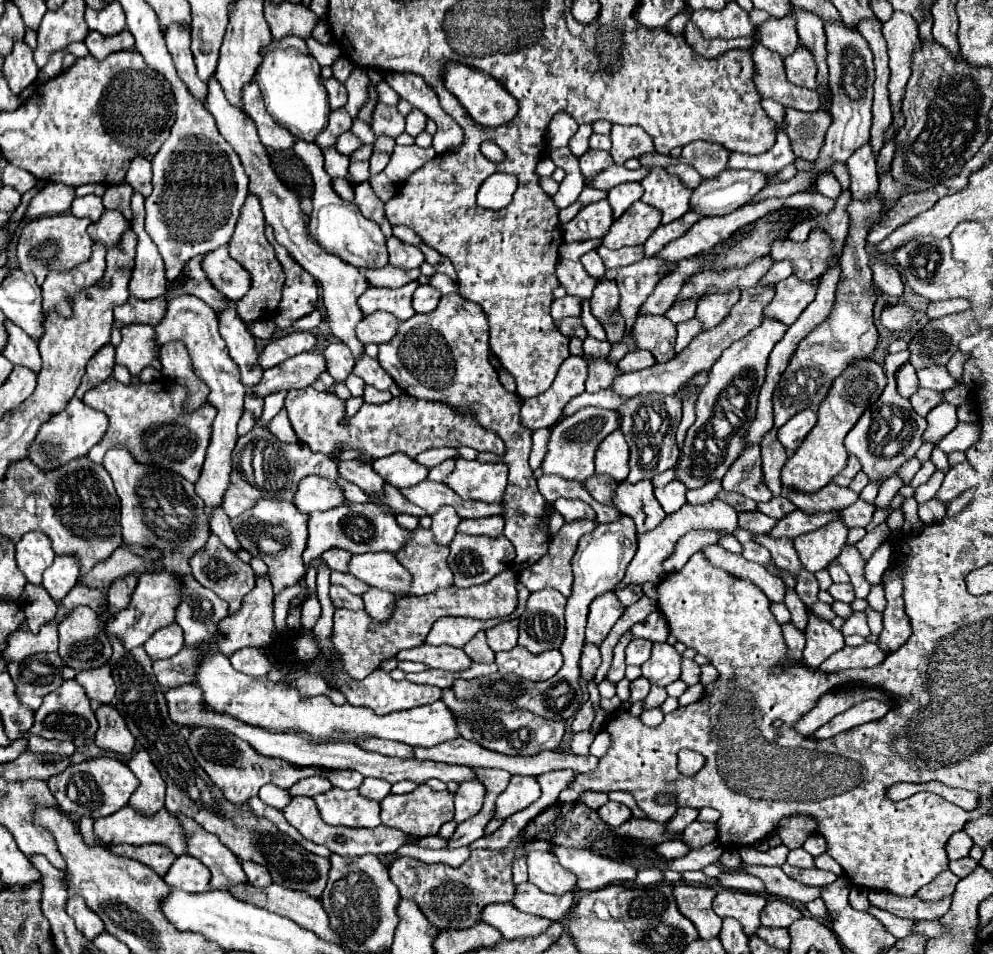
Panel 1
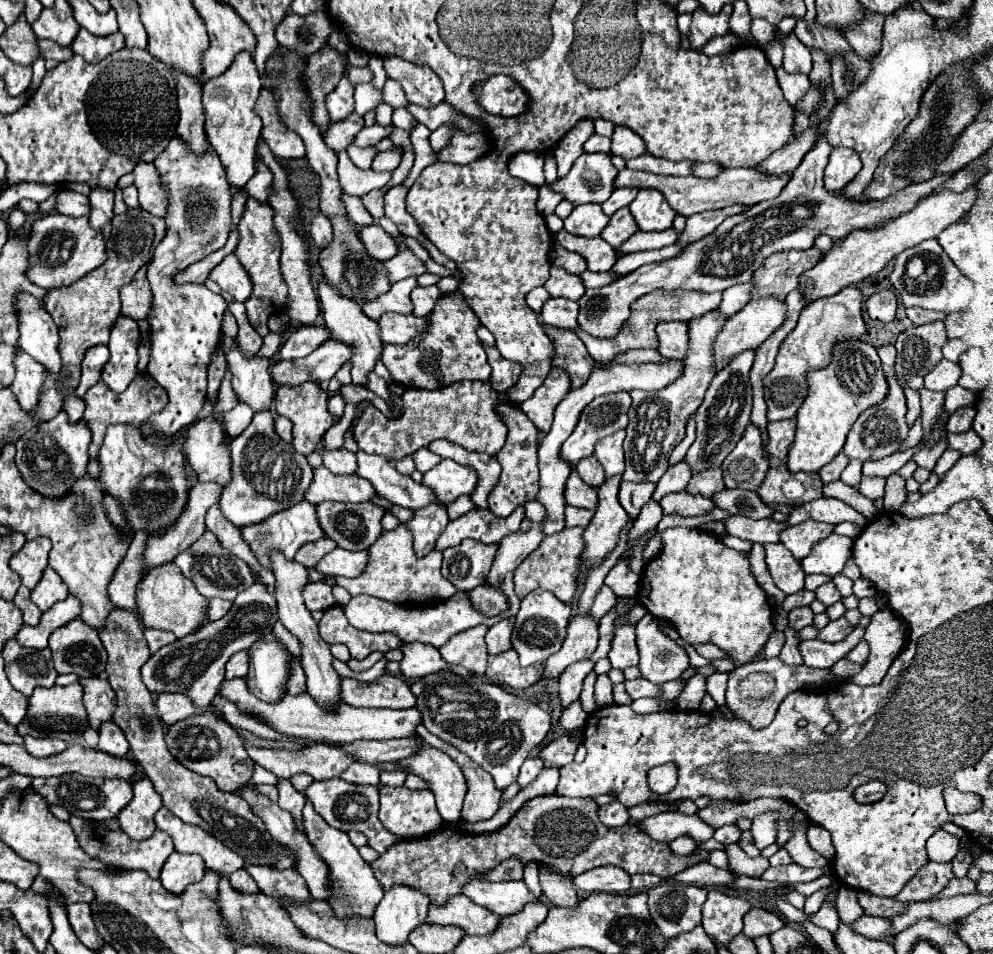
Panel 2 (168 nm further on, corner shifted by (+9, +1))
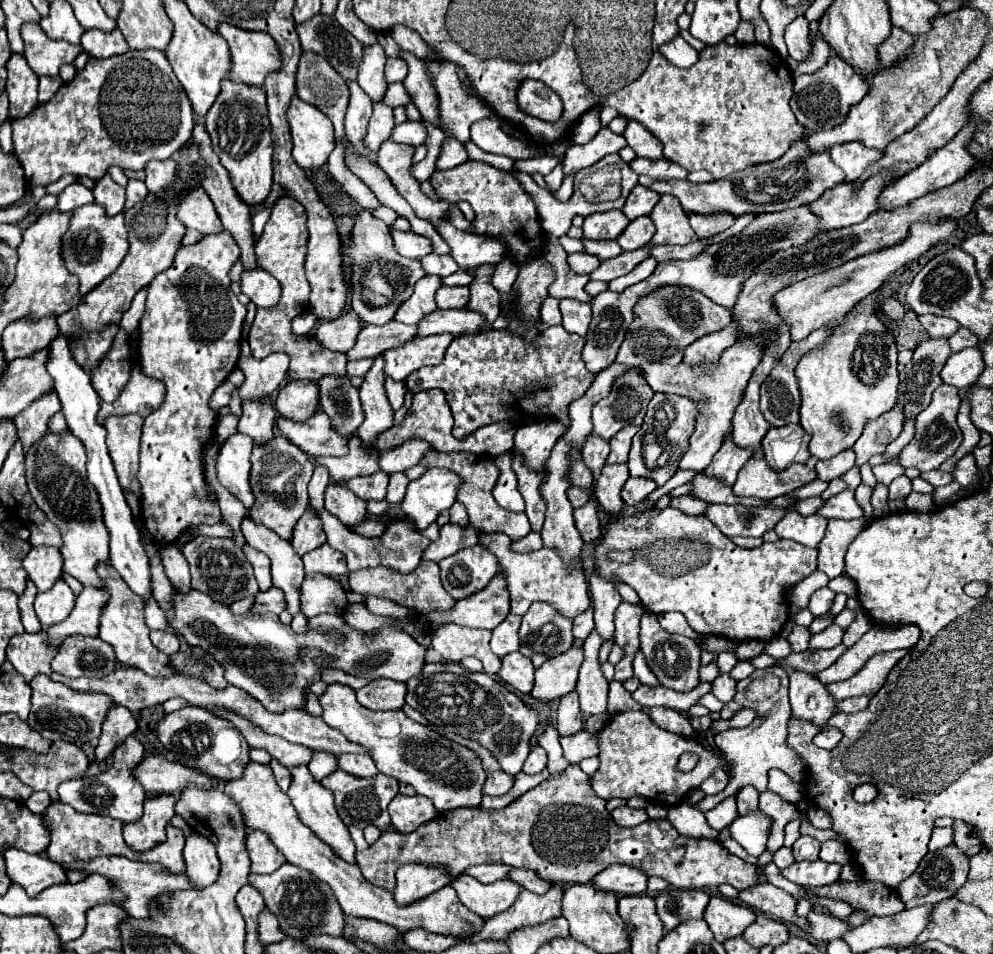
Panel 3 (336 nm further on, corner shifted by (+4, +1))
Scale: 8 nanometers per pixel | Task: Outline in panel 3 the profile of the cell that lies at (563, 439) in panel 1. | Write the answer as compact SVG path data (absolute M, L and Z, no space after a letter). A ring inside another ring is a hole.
M628 368L624 378L616 378L612 390L606 398L596 402L592 408L594 434L610 440L620 428L634 424L640 426L646 414L646 406L652 398L652 388L644 382L642 368Z

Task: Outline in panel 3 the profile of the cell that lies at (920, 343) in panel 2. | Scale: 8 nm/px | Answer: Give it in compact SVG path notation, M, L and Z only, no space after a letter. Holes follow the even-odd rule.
M946 338L922 342L912 356L912 362L900 368L900 386L896 402L904 406L904 422L916 418L930 402L932 392L942 384L940 370L950 356Z

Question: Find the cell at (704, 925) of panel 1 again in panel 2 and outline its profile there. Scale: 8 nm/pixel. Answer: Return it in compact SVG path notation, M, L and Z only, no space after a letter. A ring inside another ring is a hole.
M663 882L649 890L651 918L665 938L675 938L701 924L701 906L705 900L705 888Z

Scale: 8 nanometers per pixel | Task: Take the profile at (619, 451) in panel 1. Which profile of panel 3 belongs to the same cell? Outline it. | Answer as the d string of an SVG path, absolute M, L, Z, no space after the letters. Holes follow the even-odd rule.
M624 426L624 430L618 430L612 438L610 438L610 454L608 454L608 464L620 464L620 462L628 462L628 452L630 452L630 442L632 436L638 432L636 426Z

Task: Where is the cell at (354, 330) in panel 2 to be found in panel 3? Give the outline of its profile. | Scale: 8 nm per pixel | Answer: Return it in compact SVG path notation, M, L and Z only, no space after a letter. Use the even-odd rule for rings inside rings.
M382 356L374 360L374 366L364 376L364 382L360 386L360 402L362 410L366 414L366 420L358 428L356 436L360 436L364 452L372 452L376 446L378 434L392 428L394 424L394 410L390 408L390 402L384 392L384 360Z

